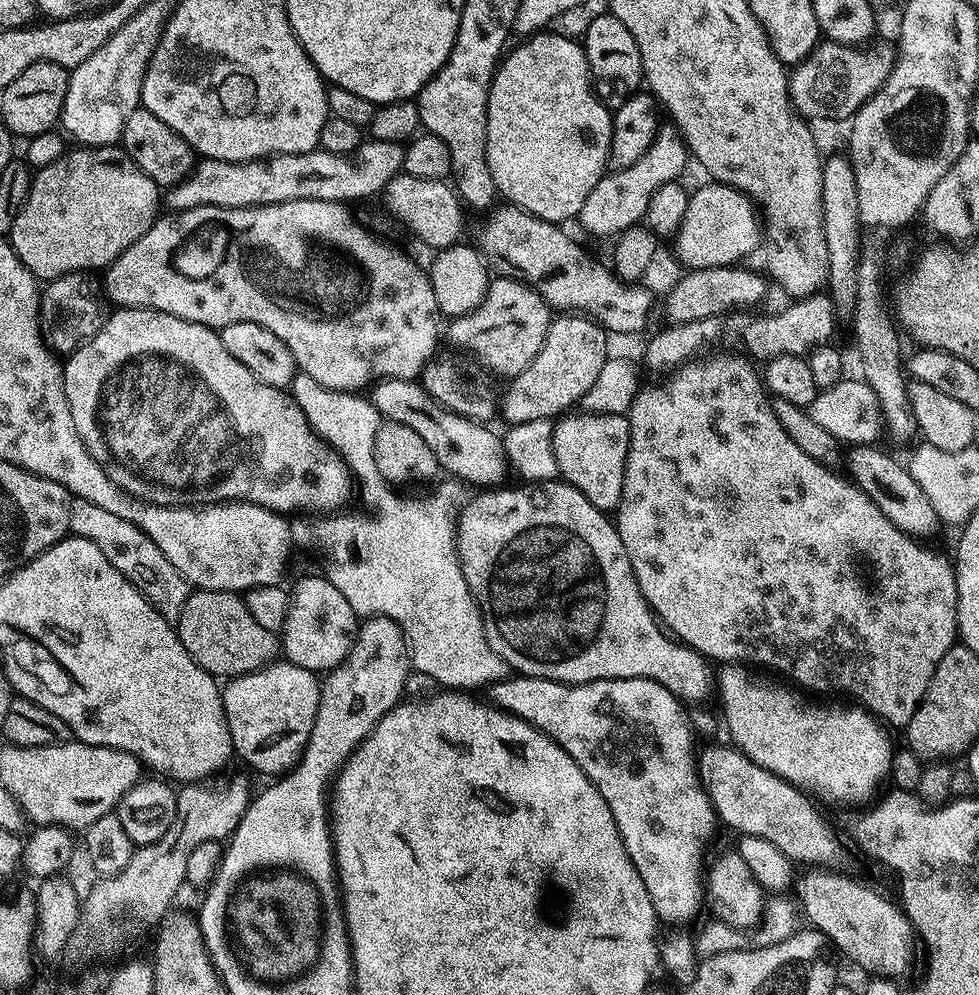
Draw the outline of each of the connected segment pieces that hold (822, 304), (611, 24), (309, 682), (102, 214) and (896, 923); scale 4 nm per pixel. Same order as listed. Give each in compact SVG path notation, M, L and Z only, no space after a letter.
M827 295L807 296L789 304L792 305L782 309L777 316L764 316L745 326L744 344L748 347L746 352L749 357L767 362L773 356L804 356L831 337L828 335L832 332L832 324L834 325L834 309Z
M603 15L596 16L589 22L588 29L584 32L584 40L582 39L582 47L588 59L588 71L596 95L608 109L615 110L641 91L644 71L634 34L630 34L630 30L626 30L626 26L622 26L616 16Z
M273 662L257 672L245 676L233 676L223 685L224 709L226 722L230 730L232 747L237 757L241 756L252 768L276 778L287 774L296 767L300 756L308 745L310 730L314 726L314 718L318 714L321 681L317 673L306 670L297 664Z
M123 147L73 149L45 168L35 169L28 197L10 233L12 249L40 282L71 272L107 269L150 230L162 212L160 185L127 156Z
M808 870L804 877L799 877L798 880L798 888L800 884L800 904L799 907L802 909L804 907L804 912L808 915L807 923L811 925L813 928L817 928L823 936L828 937L829 941L833 945L836 944L838 947L841 948L842 951L845 952L846 955L849 956L850 959L853 960L854 963L857 964L860 968L865 968L866 971L872 972L868 973L871 974L873 977L876 978L901 978L900 976L904 976L907 974L908 971L912 968L912 959L916 956L916 944L918 948L918 937L913 929L912 924L908 921L908 916L904 913L903 907L895 899L887 900L886 897L883 896L880 892L875 892L872 888L867 888L864 884L859 884L856 880L851 880L848 876L839 876L839 871L836 870Z

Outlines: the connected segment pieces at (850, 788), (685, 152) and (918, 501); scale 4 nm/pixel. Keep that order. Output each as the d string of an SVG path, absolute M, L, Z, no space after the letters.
M728 662L721 668L724 669L717 680L715 677L714 684L720 687L720 704L724 707L722 724L732 735L731 743L746 754L746 758L770 770L770 774L778 774L778 778L801 792L811 794L821 805L864 804L879 790L880 783L892 768L892 740L888 737L889 729L867 708L851 703L819 704L816 700L807 700L804 697L807 695L795 687L772 684L771 675L756 671L748 676L744 669L747 667L740 662Z
M661 127L650 150L646 154L642 154L642 158L638 158L638 162L634 162L634 166L626 166L626 170L617 172L609 171L600 179L598 186L594 186L594 190L590 190L590 198L586 198L586 202L582 202L578 224L581 224L592 236L609 236L609 238L619 236L627 228L637 227L648 212L650 198L654 198L654 190L658 190L658 186L664 186L671 180L679 181L687 164L690 164L690 153L683 136L676 131L675 127Z
M858 444L849 447L846 452L846 468L848 464L847 475L851 477L857 488L860 488L902 530L907 536L921 538L920 536L932 536L939 528L942 528L942 522L930 506L926 493L923 492L922 486L914 482L914 478L908 473L907 467L900 464L888 452L883 452L880 446L871 444Z

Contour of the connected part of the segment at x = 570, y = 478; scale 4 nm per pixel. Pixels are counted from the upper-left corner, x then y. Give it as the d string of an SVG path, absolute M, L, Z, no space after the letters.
M576 411L561 415L552 429L556 471L567 483L573 484L595 508L608 514L620 505L622 498L622 478L630 446L628 417L605 412Z

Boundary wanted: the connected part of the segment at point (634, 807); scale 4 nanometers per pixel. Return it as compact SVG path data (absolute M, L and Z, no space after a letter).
M519 674L491 685L490 692L492 692L492 696L490 696L491 703L503 708L505 712L512 712L518 718L530 722L535 728L545 732L554 742L558 742L558 746L562 746L566 750L566 754L570 754L570 758L574 758L574 762L578 762L578 766L584 771L586 778L590 778L590 782L594 782L598 794L602 794L602 798L606 798L606 806L610 806L610 814L614 814L614 822L622 834L622 842L626 846L626 850L630 854L638 874L642 874L642 882L646 882L646 894L650 894L650 902L654 902L654 910L657 917L663 923L665 920L668 924L676 924L672 926L684 926L680 924L694 919L699 914L700 907L703 909L706 904L706 862L704 866L704 851L707 850L708 843L711 842L716 828L718 829L718 817L716 811L712 808L712 802L708 797L708 790L704 781L700 777L698 747L696 748L698 736L694 731L694 724L690 719L689 713L688 716L684 713L685 705L680 697L675 696L670 690L666 690L666 686L646 678L591 680L588 684L567 685L559 684L553 680L543 680L542 678L521 676Z

